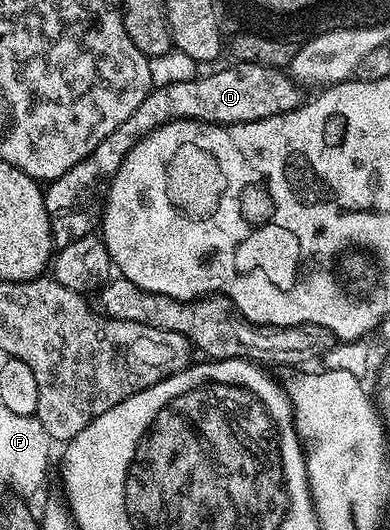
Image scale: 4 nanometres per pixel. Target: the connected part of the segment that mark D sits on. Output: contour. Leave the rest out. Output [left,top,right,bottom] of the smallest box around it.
[44,63,303,245]

